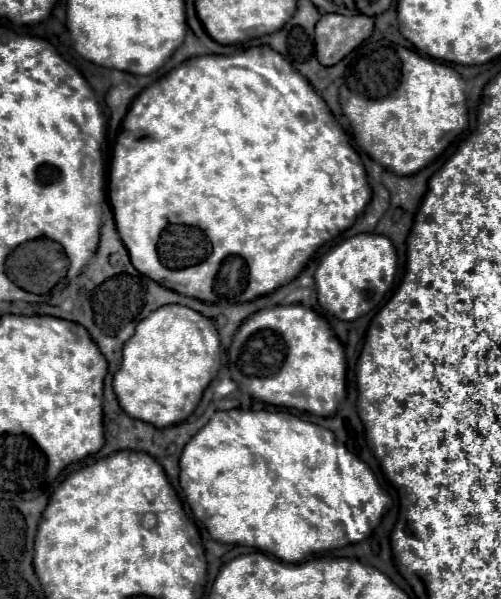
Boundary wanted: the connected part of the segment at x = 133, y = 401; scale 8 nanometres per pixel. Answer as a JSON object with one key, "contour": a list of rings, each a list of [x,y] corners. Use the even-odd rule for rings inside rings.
{"contour":[[[164,305],[152,311],[144,321],[140,321],[140,325],[136,325],[136,333],[126,341],[122,365],[114,375],[114,393],[118,397],[120,407],[130,417],[162,429],[184,421],[196,409],[204,389],[218,375],[218,367],[220,367],[220,341],[212,321],[190,307]]]}

